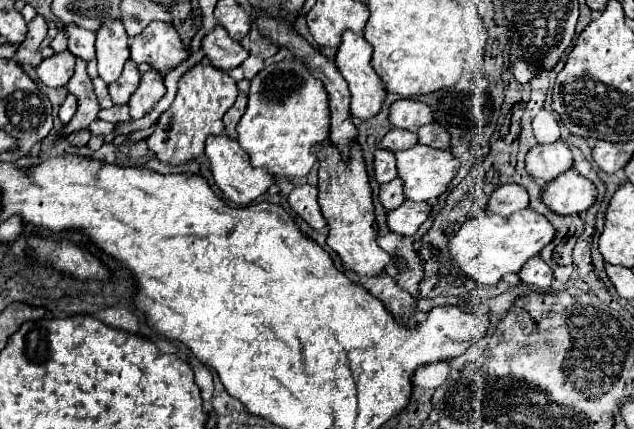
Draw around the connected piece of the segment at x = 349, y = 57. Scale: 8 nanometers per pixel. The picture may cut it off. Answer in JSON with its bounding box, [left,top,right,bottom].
[336,30,384,118]

